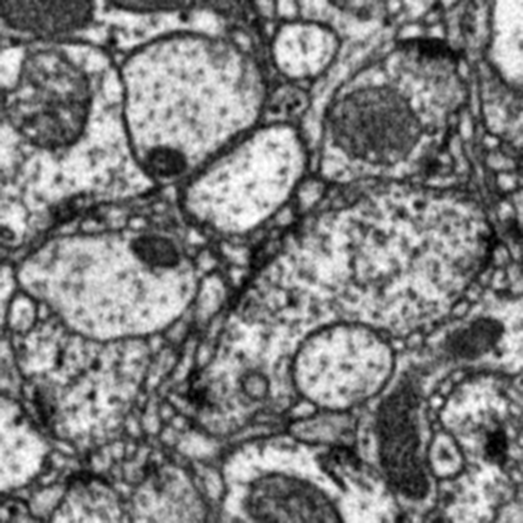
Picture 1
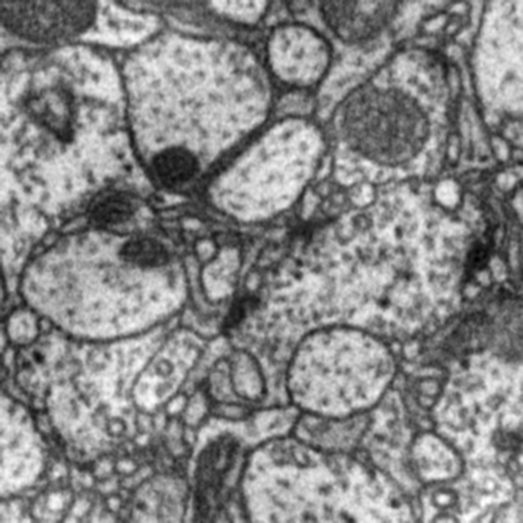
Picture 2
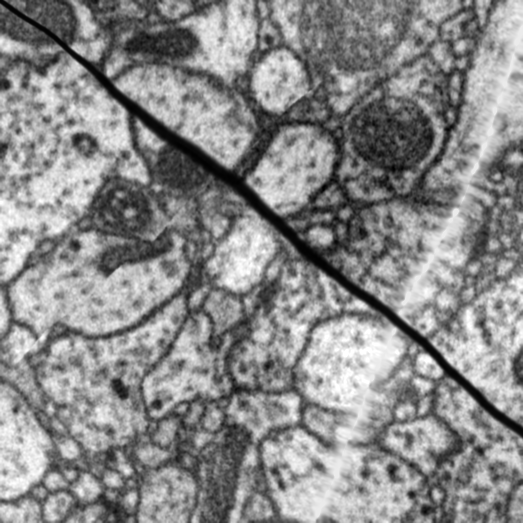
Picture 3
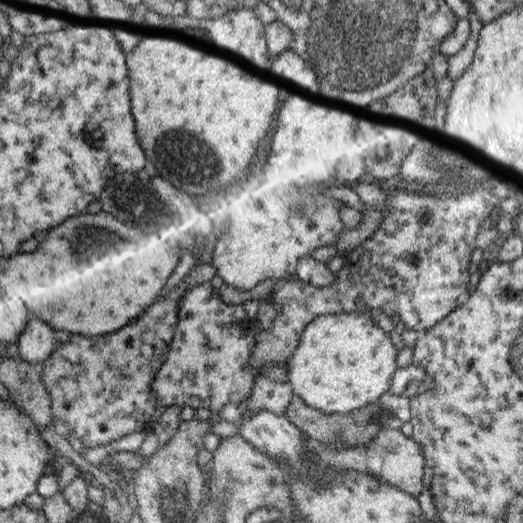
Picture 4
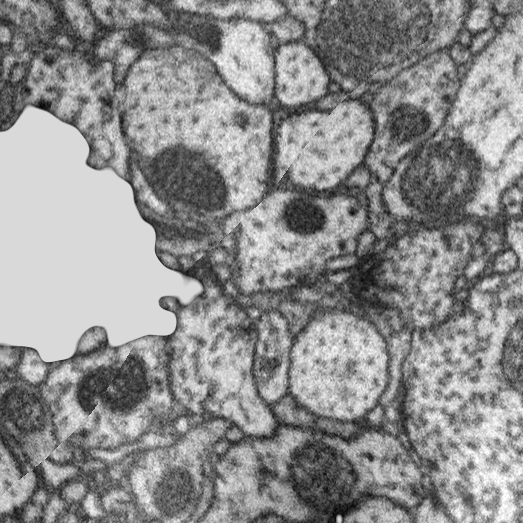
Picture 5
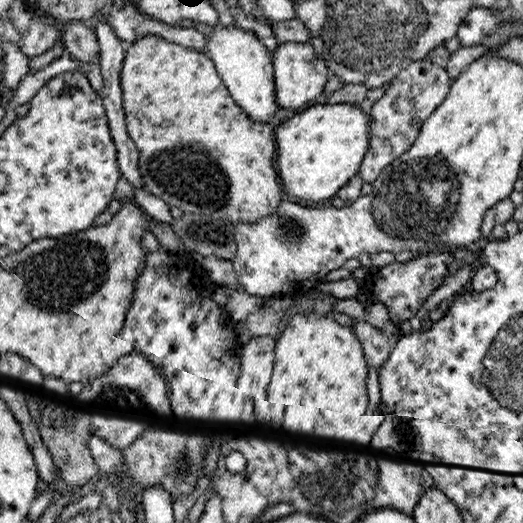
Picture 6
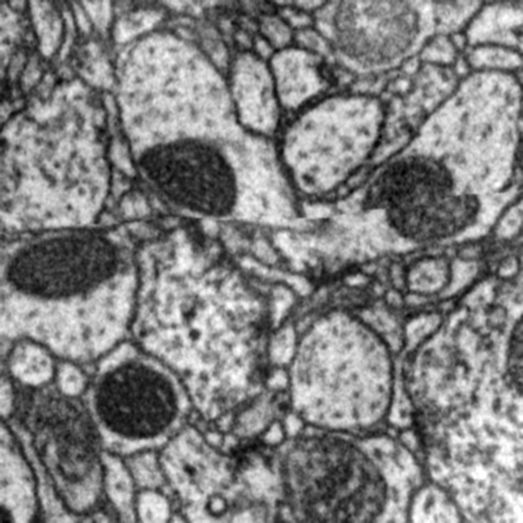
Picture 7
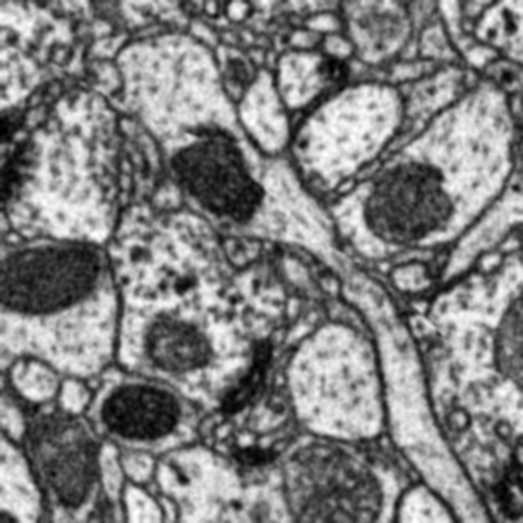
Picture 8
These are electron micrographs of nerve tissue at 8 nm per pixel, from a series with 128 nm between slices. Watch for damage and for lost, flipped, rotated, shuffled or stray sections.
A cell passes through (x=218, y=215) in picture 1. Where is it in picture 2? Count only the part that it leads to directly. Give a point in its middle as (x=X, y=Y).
(x=269, y=177)

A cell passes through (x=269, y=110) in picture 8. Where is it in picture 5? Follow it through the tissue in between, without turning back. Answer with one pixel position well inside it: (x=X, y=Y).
(x=242, y=49)

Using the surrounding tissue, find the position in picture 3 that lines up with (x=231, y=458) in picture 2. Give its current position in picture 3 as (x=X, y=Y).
(x=241, y=450)

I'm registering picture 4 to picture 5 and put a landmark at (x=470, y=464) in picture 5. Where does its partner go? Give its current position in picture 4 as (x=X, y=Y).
(x=472, y=458)

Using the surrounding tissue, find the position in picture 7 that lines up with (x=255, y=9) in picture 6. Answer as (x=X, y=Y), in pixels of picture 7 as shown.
(x=254, y=8)

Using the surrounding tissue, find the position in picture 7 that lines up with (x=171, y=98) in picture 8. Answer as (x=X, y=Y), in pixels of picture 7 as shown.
(x=168, y=104)

